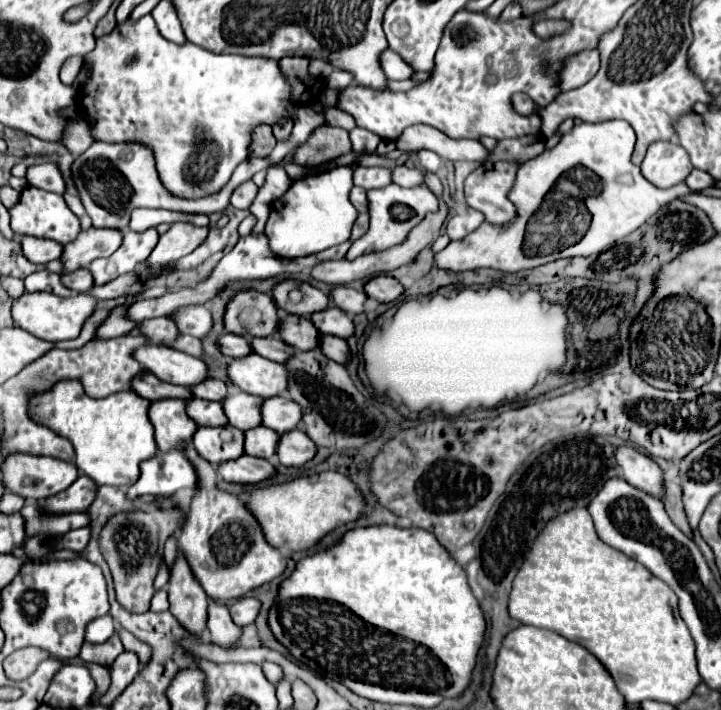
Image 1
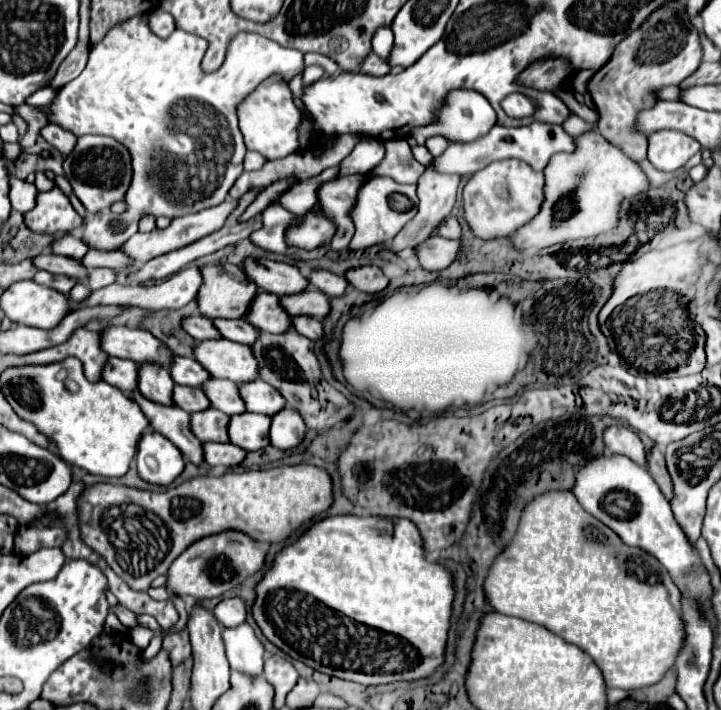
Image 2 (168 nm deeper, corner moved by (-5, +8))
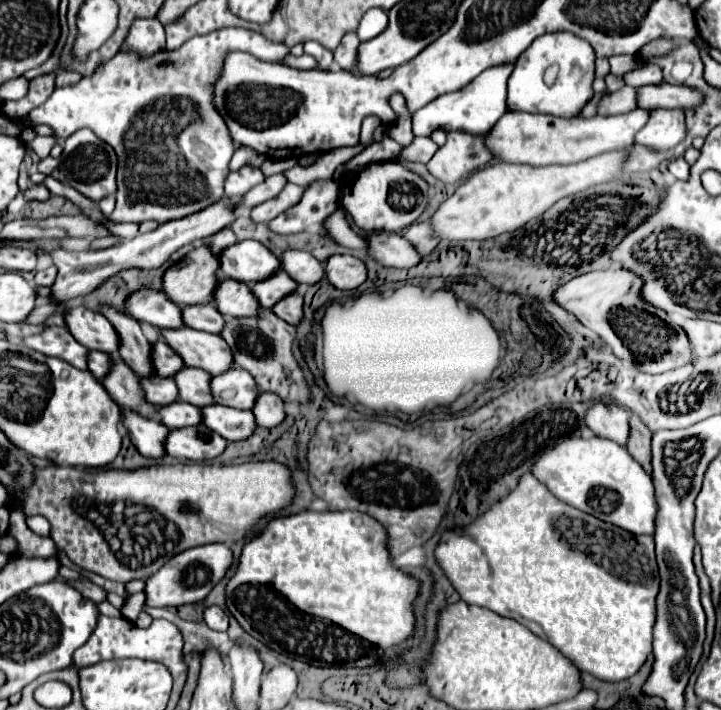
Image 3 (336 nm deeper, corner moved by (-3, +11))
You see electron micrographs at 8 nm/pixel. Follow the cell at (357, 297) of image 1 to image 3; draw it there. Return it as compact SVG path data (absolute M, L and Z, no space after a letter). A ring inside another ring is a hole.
M287 250L283 256L283 270L299 284L317 284L325 278L325 270L321 268L319 260L313 258L309 252L301 250Z

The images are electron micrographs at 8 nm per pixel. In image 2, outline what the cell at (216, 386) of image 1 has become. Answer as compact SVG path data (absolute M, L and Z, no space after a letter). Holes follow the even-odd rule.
M175 355L169 371L171 371L171 377L177 385L199 387L203 381L209 379L209 373L195 359L189 359L189 357Z

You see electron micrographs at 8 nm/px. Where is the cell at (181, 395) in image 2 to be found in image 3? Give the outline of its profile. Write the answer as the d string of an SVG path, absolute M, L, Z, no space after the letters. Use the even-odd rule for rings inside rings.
M149 376L147 380L141 380L141 386L145 390L147 400L151 400L151 404L157 406L165 406L165 404L173 404L179 400L179 390L175 380L171 378L161 378L161 376Z

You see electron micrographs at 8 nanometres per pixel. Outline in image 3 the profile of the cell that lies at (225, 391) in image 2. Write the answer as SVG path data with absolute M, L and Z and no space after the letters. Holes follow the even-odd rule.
M183 368L175 376L179 388L179 400L195 404L199 408L207 404L215 404L211 394L211 376L199 368Z

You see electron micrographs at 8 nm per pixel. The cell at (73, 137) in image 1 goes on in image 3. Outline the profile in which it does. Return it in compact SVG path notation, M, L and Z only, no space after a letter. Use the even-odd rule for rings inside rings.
M37 136L37 138L31 142L31 148L33 148L33 152L43 160L43 158L49 156L49 152L51 152L51 148L53 148L55 144L59 144L59 138L57 138L57 136Z

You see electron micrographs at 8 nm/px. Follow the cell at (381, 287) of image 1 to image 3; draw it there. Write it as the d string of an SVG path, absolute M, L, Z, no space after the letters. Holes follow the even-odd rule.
M331 256L325 276L339 290L355 290L367 280L367 268L365 262L355 256Z

